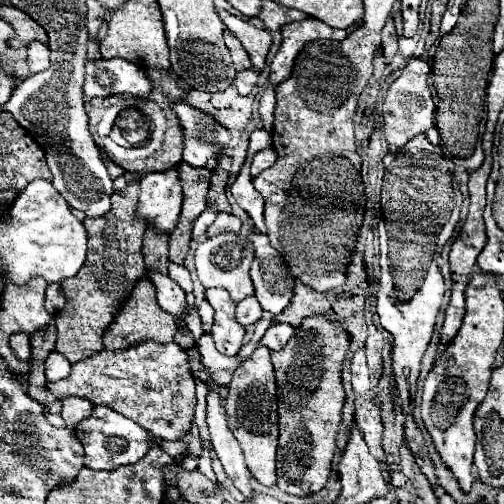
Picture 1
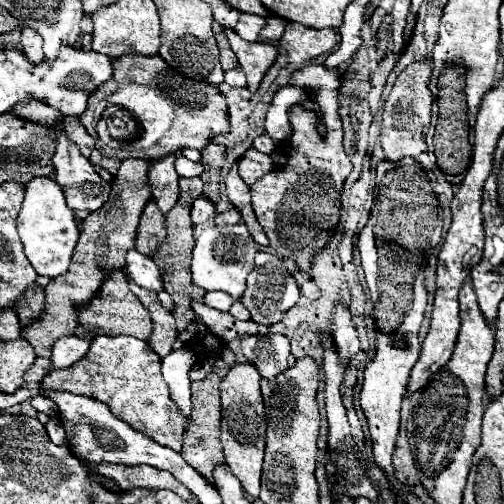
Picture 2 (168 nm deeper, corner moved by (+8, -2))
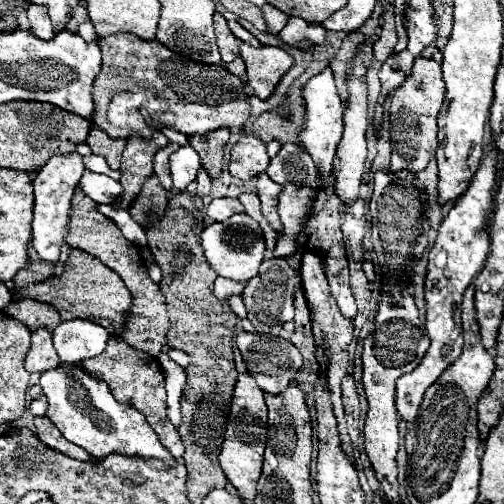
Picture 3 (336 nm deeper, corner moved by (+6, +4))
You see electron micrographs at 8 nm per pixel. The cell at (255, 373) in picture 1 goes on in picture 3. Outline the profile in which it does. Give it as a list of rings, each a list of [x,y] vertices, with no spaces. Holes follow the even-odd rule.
[[[244,372],[238,374],[230,416],[226,424],[226,434],[220,450],[220,466],[226,472],[230,484],[240,492],[242,498],[254,500],[256,498],[256,482],[260,478],[262,470],[262,458],[264,458],[264,444],[266,444],[266,404],[264,404],[264,392],[258,388],[254,378]]]

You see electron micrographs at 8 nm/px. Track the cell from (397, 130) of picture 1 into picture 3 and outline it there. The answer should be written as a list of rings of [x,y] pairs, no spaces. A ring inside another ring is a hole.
[[[418,58],[406,76],[404,84],[396,88],[390,104],[390,140],[392,140],[392,164],[390,170],[402,168],[418,174],[426,168],[428,160],[436,154],[436,116],[444,100],[444,80],[440,64],[428,58]]]

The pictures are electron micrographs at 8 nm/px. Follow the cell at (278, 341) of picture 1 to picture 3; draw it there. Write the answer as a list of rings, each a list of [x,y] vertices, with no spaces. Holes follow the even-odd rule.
[[[240,332],[236,336],[238,350],[242,354],[242,360],[248,368],[248,372],[254,376],[258,386],[270,394],[280,394],[288,384],[294,380],[294,374],[298,368],[302,368],[302,354],[300,350],[280,336],[270,334],[256,334],[256,332]]]

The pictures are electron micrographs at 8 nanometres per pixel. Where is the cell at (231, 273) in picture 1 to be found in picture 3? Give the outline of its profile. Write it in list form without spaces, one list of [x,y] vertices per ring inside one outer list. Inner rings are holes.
[[[234,214],[224,222],[214,222],[202,230],[200,238],[206,262],[218,276],[236,282],[248,282],[250,278],[258,276],[258,266],[264,260],[266,246],[258,222],[252,220],[248,214]]]

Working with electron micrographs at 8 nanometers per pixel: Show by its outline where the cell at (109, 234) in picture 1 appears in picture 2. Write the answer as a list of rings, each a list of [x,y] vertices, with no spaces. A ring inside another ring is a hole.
[[[142,158],[122,160],[122,164],[112,180],[110,200],[100,210],[92,212],[84,220],[80,240],[72,254],[72,266],[68,268],[68,274],[54,278],[46,286],[44,314],[40,314],[38,322],[32,322],[32,326],[22,326],[22,336],[32,344],[34,352],[38,356],[50,358],[54,340],[74,334],[74,328],[78,324],[76,304],[90,302],[96,296],[100,284],[106,280],[108,272],[114,268],[124,268],[126,252],[130,248],[134,248],[140,214],[152,196],[148,190],[148,164],[150,162],[142,160]]]

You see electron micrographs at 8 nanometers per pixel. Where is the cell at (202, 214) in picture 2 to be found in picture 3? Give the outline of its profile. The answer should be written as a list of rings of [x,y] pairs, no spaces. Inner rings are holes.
[[[204,168],[198,172],[196,182],[198,182],[198,190],[196,190],[196,194],[198,194],[202,200],[206,200],[206,198],[210,196],[210,184],[212,184],[212,182],[210,182],[210,176],[206,174]]]

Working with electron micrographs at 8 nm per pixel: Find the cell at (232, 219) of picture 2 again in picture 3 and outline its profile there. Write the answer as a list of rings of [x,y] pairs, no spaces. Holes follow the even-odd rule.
[[[218,198],[218,200],[212,200],[208,210],[206,210],[206,214],[214,222],[222,222],[222,220],[226,220],[232,214],[238,214],[238,212],[244,212],[244,206],[240,204],[238,198]]]

